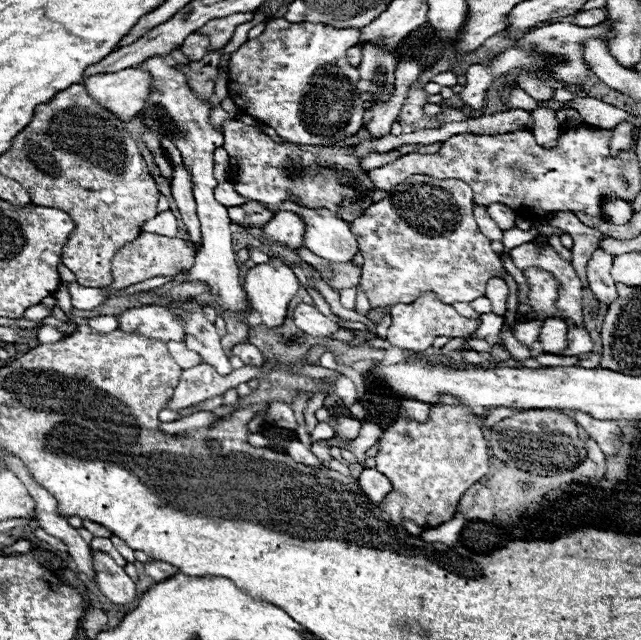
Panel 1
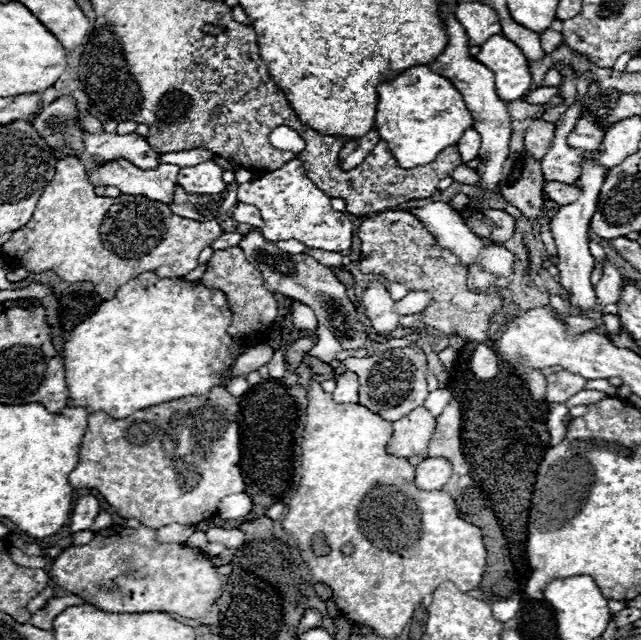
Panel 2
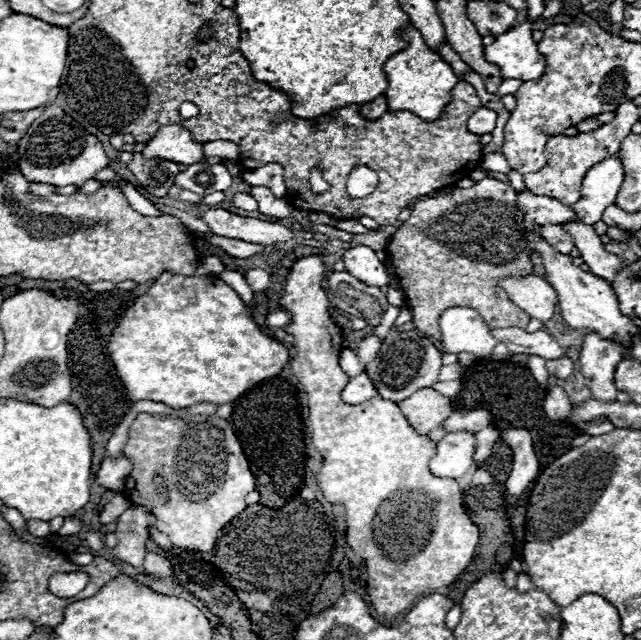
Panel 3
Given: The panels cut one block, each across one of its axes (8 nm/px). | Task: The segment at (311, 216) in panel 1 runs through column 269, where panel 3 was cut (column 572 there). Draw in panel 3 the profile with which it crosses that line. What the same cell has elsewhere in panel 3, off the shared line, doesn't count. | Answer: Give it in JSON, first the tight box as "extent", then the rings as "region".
{"extent":[572,156,624,224],"region":[[[610,156],[608,160],[594,164],[582,180],[582,198],[572,204],[572,210],[578,214],[580,222],[596,224],[602,218],[602,212],[616,202],[624,170],[620,156]]]}

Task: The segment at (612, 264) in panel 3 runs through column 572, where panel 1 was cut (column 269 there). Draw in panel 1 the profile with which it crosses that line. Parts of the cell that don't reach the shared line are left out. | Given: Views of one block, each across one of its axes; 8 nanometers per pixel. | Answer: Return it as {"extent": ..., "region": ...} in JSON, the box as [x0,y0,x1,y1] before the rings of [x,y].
{"extent":[262,212,304,248],"region":[[[280,212],[266,226],[262,226],[262,234],[286,248],[300,248],[304,242],[304,224],[296,214]]]}

